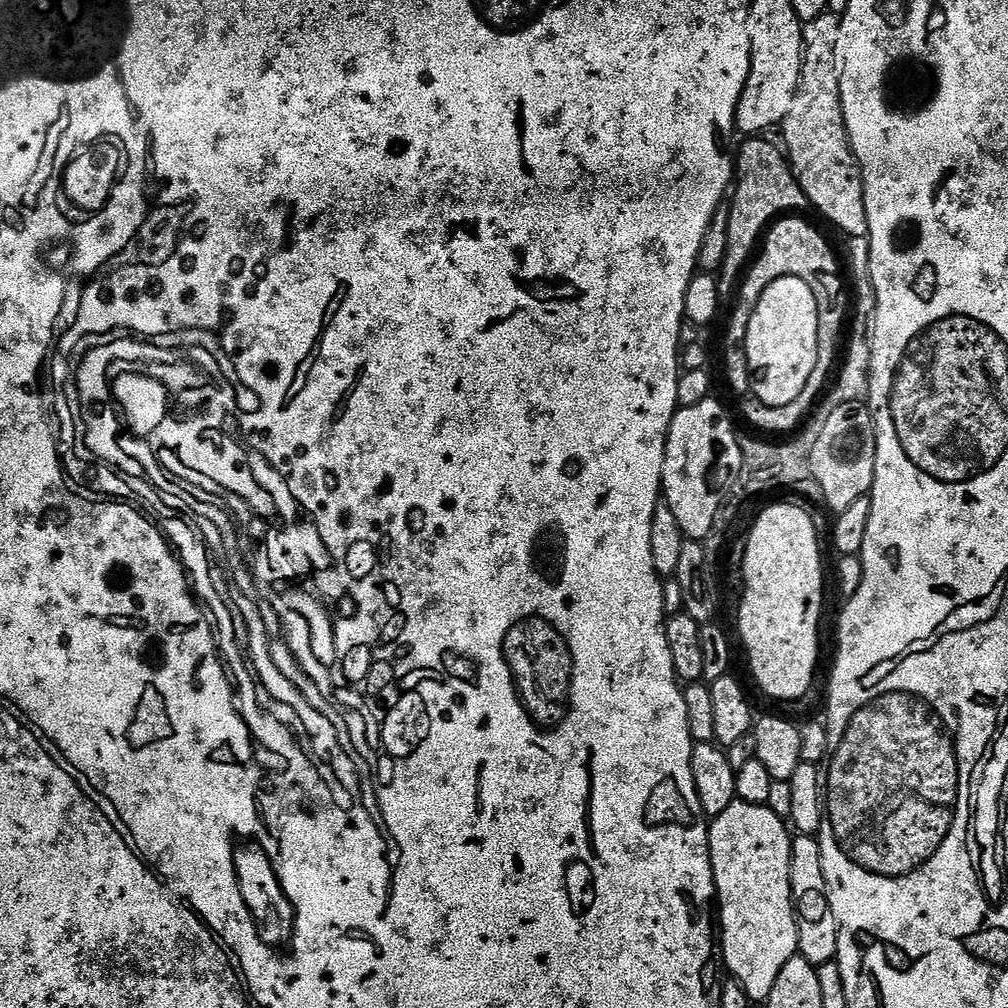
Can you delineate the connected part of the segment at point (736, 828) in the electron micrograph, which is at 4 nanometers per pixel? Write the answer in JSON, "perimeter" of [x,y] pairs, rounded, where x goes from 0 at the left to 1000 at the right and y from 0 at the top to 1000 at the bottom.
{"perimeter":[[[735,794],[702,819],[712,894],[712,940],[721,967],[738,979],[746,994],[762,993],[776,958],[794,939],[784,879],[787,830],[782,825],[783,818],[761,800]]]}

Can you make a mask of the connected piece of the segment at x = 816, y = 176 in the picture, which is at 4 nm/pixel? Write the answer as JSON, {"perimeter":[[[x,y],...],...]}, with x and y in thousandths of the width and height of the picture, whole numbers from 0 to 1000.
{"perimeter":[[[819,11],[798,24],[798,64],[788,101],[784,101],[784,113],[780,113],[776,124],[777,146],[790,178],[794,180],[794,188],[802,194],[803,203],[807,207],[810,205],[823,221],[830,222],[838,230],[838,235],[860,235],[857,178],[853,163],[845,152],[835,113],[832,44],[833,16],[830,13]]]}

